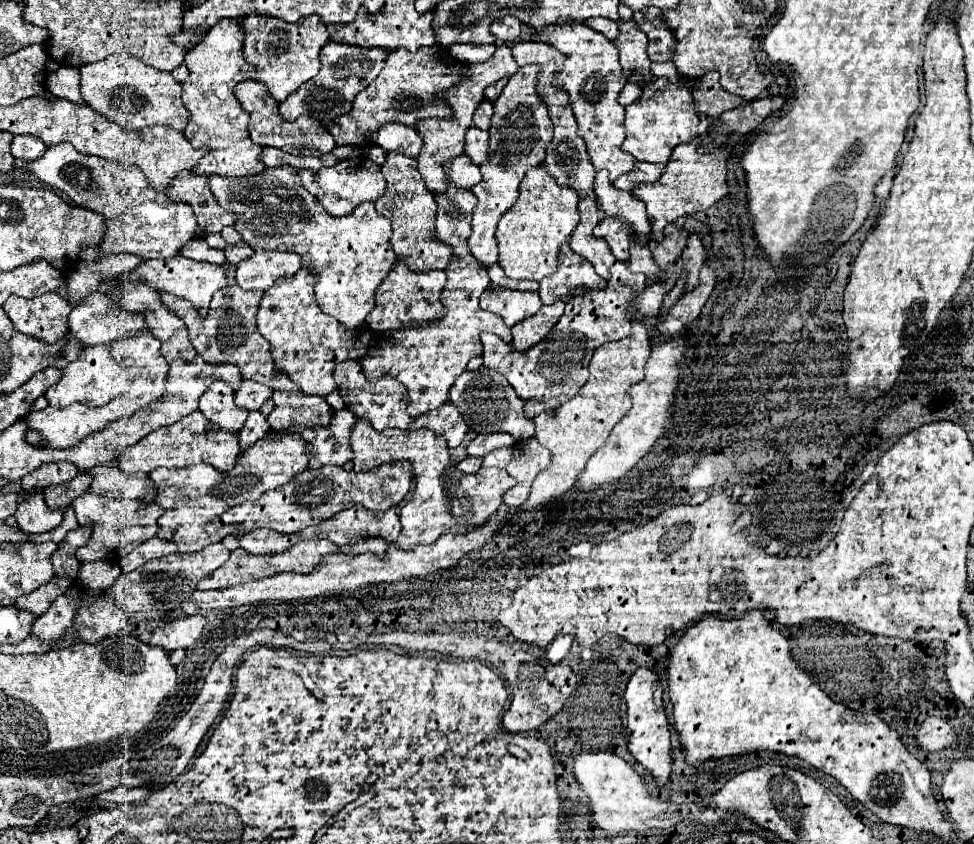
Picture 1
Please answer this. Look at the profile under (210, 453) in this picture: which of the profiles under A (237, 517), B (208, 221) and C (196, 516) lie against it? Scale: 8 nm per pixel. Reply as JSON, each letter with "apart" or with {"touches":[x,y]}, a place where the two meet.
{"A":"apart","B":"apart","C":{"touches":[199,463]}}

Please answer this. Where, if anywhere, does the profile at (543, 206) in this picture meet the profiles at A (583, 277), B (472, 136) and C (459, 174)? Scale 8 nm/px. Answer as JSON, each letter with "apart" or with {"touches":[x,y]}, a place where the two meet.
{"A":{"touches":[557,263]},"B":"apart","C":"apart"}

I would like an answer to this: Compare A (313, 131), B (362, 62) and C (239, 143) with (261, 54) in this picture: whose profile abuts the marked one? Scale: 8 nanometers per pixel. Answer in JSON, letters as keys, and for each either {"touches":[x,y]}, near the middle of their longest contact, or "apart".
{"A":{"touches":[266,90]},"B":{"touches":[301,85]},"C":{"touches":[241,50]}}

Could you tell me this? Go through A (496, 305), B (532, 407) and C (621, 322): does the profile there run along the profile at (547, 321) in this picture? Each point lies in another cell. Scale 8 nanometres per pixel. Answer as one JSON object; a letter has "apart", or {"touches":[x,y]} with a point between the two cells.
{"A":{"touches":[527,317]},"B":"apart","C":{"touches":[543,337]}}

